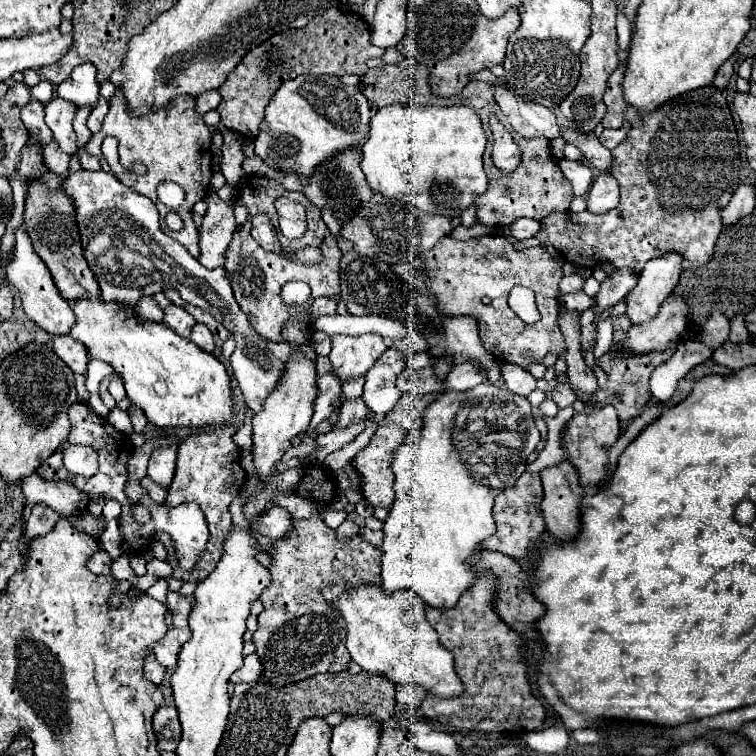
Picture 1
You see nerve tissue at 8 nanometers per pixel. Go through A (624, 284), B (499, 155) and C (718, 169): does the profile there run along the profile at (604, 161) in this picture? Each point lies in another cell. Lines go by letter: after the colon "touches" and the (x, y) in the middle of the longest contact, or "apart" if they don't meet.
A: apart
B: apart
C: touches (613, 161)

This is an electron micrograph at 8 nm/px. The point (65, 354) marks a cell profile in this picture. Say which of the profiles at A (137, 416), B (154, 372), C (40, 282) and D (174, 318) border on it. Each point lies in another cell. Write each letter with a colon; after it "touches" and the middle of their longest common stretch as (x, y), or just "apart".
A: apart
B: touches (81, 342)
C: touches (60, 334)
D: apart

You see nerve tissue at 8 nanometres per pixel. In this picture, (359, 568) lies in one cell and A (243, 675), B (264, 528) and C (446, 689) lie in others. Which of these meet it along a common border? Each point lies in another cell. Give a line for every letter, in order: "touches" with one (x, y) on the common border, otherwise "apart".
A: touches (261, 665)
B: touches (287, 533)
C: touches (343, 617)

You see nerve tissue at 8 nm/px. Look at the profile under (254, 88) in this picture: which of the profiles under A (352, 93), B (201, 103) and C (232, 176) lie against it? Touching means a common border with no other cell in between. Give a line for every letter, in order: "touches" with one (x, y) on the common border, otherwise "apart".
A: touches (282, 84)
B: touches (220, 97)
C: touches (236, 131)

